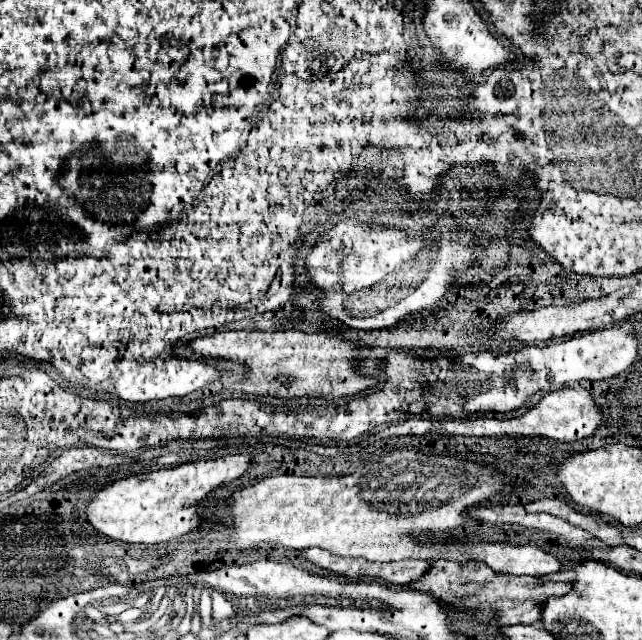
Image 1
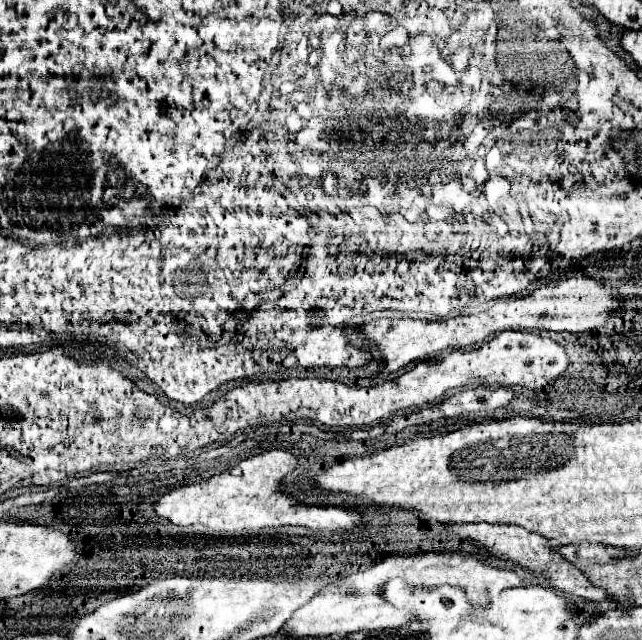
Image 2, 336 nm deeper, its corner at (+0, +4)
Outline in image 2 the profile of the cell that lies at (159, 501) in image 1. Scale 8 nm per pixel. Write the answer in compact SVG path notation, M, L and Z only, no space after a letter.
M264 451L252 455L238 463L232 473L220 473L204 483L182 485L164 493L154 503L154 513L174 525L206 525L214 531L234 531L264 529L278 525L304 525L312 531L354 531L360 525L358 513L348 513L340 507L308 507L298 503L298 499L284 495L278 485L284 475L296 467L296 457L286 451Z

